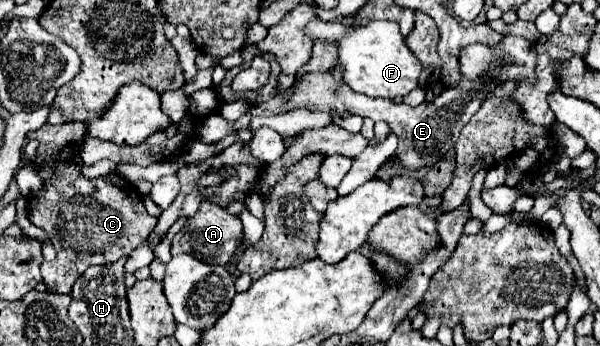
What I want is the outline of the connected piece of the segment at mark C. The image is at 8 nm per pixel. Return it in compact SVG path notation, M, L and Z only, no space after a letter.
M74 162L72 166L60 166L60 170L64 170L60 178L46 182L46 190L30 198L30 222L46 230L56 248L56 260L42 264L48 290L70 294L72 284L88 266L116 262L144 244L158 218L146 212L142 194L120 174L86 178L80 164Z

